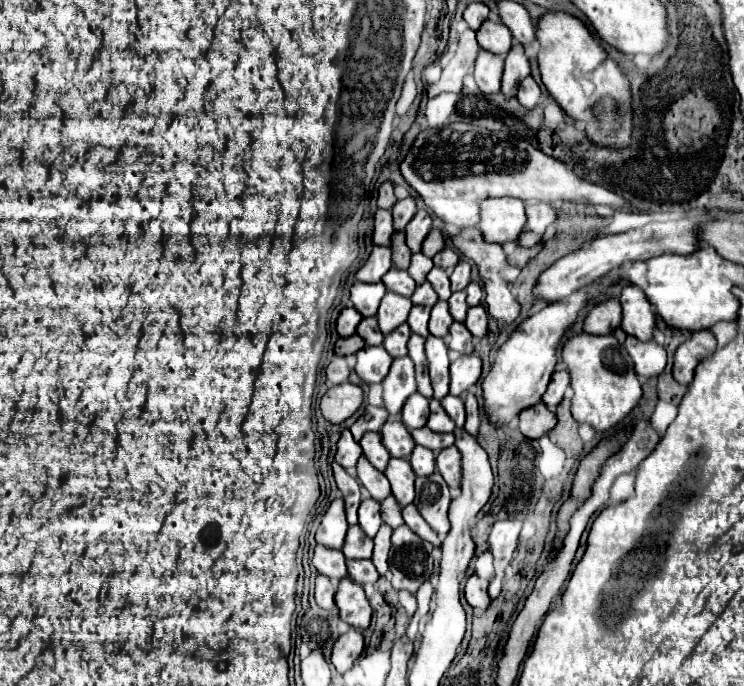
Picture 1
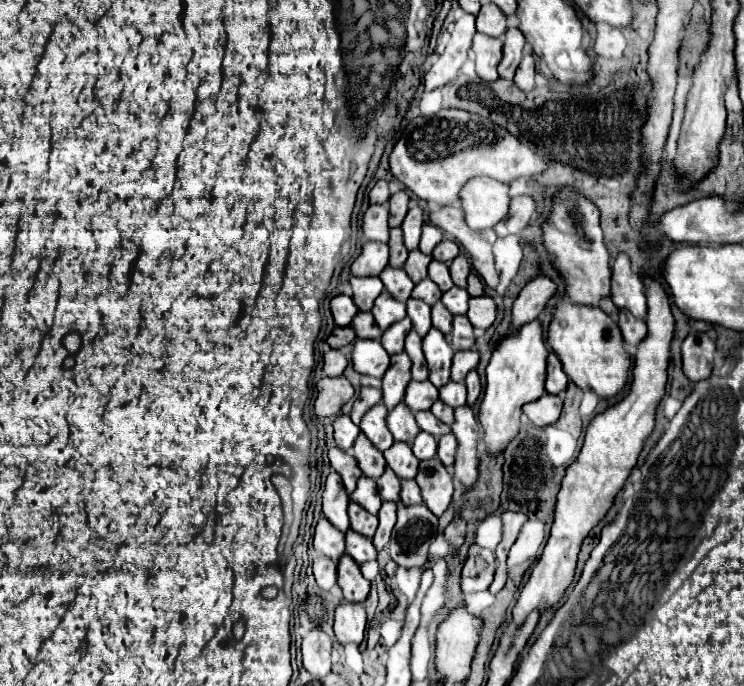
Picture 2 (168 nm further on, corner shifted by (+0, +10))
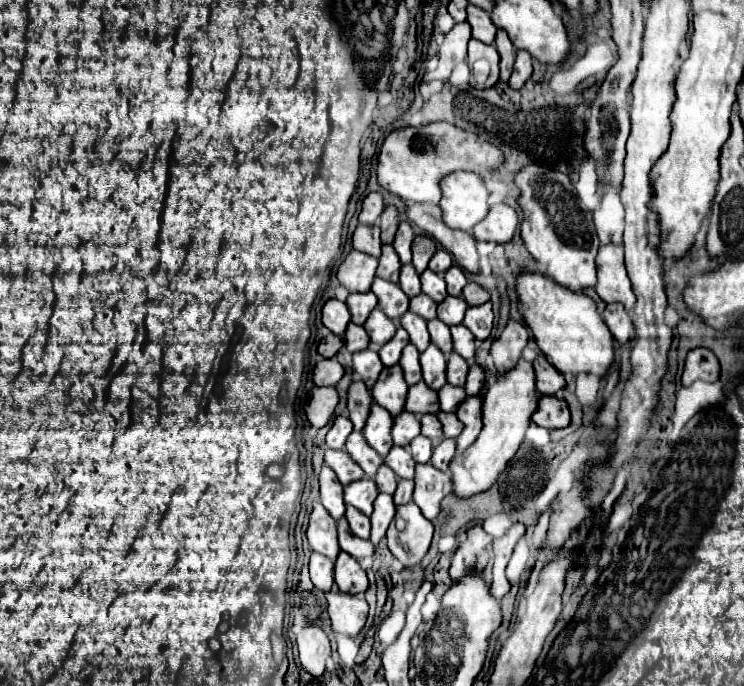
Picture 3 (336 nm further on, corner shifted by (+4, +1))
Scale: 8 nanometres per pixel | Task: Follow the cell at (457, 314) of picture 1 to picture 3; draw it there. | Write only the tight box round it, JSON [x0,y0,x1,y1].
[438,297,468,327]

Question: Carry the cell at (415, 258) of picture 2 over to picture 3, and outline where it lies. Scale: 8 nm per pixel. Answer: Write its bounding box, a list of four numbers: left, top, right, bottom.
[400,265,420,297]

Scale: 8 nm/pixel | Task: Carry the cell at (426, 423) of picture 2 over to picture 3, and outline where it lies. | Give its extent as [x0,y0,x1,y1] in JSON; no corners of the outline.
[420,413,444,443]

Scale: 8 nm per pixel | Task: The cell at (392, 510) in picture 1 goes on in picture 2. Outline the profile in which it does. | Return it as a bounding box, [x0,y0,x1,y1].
[378,470,400,504]

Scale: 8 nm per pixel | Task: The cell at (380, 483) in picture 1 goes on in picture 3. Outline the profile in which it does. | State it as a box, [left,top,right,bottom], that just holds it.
[346,431,384,479]

